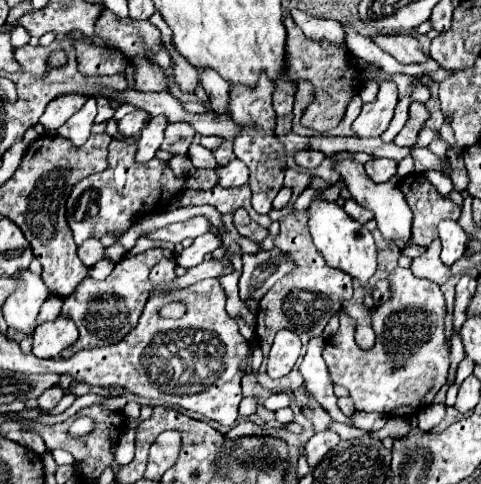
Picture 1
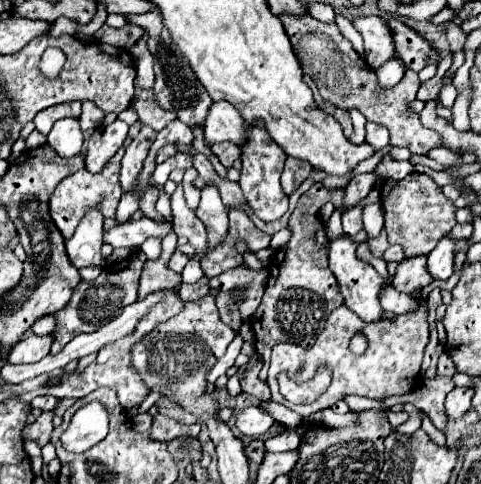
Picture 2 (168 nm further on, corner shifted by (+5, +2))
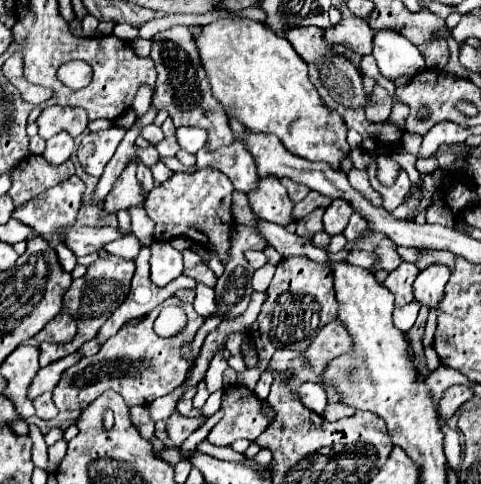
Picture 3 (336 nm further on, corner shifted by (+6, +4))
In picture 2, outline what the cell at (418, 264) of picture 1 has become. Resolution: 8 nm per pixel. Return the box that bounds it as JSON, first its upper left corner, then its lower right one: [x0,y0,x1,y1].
[391,256,431,294]

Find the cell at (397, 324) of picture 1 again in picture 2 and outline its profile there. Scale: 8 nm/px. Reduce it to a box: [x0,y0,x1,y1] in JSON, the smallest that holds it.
[267,304,429,416]

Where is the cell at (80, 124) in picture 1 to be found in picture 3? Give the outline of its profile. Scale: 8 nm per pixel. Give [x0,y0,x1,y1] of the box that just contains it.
[44,132,74,164]

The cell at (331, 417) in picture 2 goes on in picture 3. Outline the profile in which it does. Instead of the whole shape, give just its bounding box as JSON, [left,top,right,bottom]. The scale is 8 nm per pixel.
[300,384,326,414]

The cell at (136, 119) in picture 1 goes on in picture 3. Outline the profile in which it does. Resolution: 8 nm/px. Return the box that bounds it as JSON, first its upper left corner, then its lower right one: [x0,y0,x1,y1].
[78,126,126,176]

